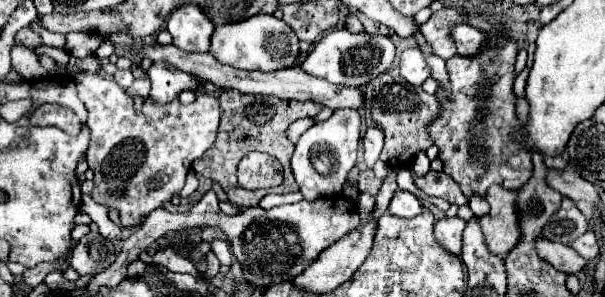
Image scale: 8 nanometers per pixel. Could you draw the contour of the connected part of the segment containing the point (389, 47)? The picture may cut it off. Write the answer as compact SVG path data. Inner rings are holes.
M331 30L307 54L307 58L299 64L299 68L311 76L329 80L331 84L365 86L375 76L389 70L393 56L395 56L395 46L387 36L373 36L373 34L365 34L365 32L351 34L349 30Z

